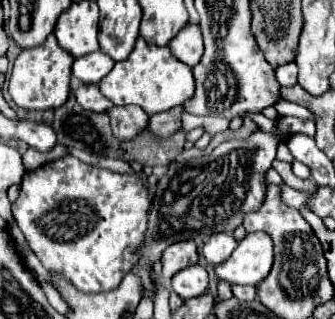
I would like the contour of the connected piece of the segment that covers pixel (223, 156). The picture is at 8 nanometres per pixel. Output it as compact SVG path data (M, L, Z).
M278 116L276 118L278 136L254 130L246 140L222 142L212 150L212 154L196 158L192 162L172 162L168 174L160 178L158 190L148 214L148 230L144 232L144 248L140 258L134 264L134 274L142 280L142 296L152 296L156 292L154 284L154 266L160 264L164 248L170 244L200 238L206 240L216 232L232 232L242 224L244 214L254 212L264 202L266 182L264 176L276 158L276 148L294 134L314 136L315 123L296 116Z

